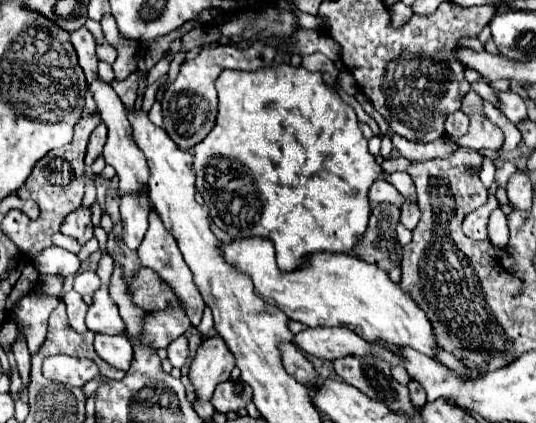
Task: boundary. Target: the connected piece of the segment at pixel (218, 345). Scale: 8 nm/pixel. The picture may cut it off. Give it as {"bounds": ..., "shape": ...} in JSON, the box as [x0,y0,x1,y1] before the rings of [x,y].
{"bounds":[189,335,235,401],"shape":[[[215,335],[205,339],[199,345],[189,369],[189,381],[195,387],[197,401],[211,401],[215,387],[231,377],[233,367],[235,359],[231,357],[227,345],[223,345],[223,337]]]}

